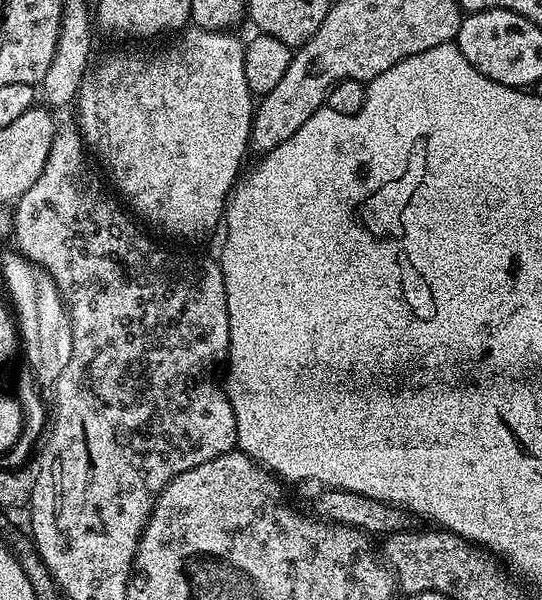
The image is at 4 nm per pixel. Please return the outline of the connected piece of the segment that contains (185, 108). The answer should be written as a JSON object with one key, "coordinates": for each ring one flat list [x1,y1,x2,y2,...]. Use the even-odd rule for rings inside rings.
{"coordinates":[[187,27,178,34,175,46,167,45,164,49,155,49,144,59,135,49,119,49,108,57,103,57,88,68,79,88,77,106,79,105,79,121,77,128,83,134,83,144,92,154,99,156,101,164,107,168,109,176,115,180,117,188,123,192,122,200,132,210,136,209,145,220,159,229,164,229,171,237,203,237,216,228,220,228,227,199,240,180,239,168,243,165,243,156,249,153,251,139,251,124,253,116,253,94,249,83,245,83,245,48,244,42,235,38,231,31,209,31]]}

